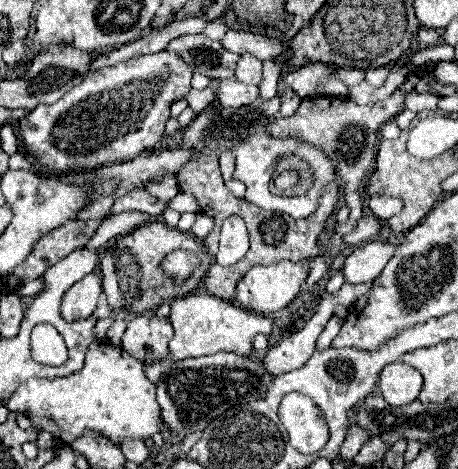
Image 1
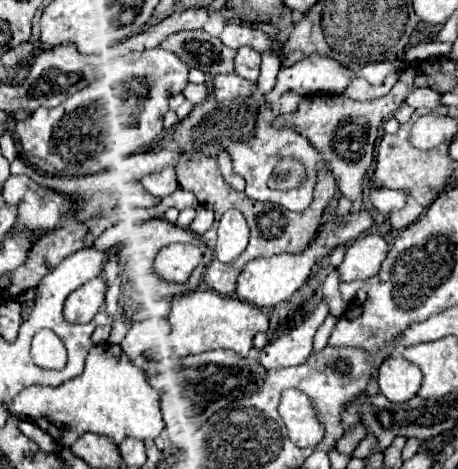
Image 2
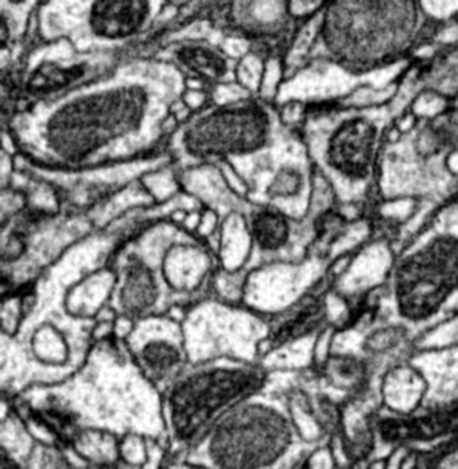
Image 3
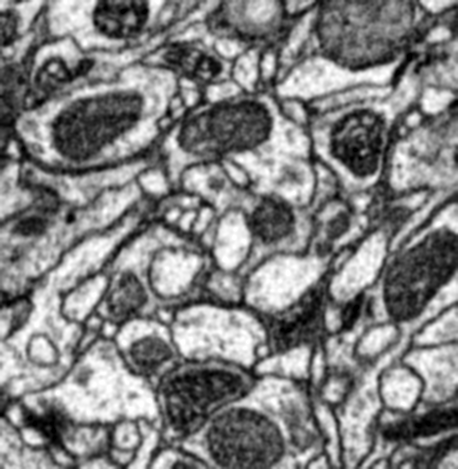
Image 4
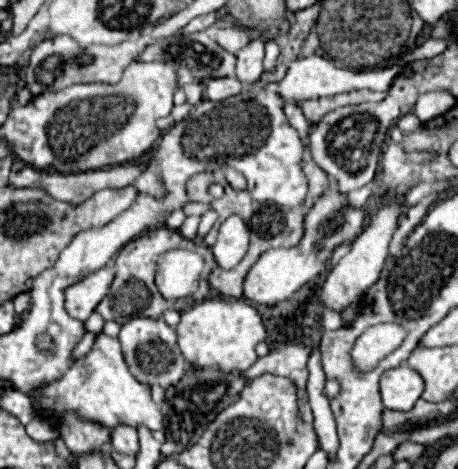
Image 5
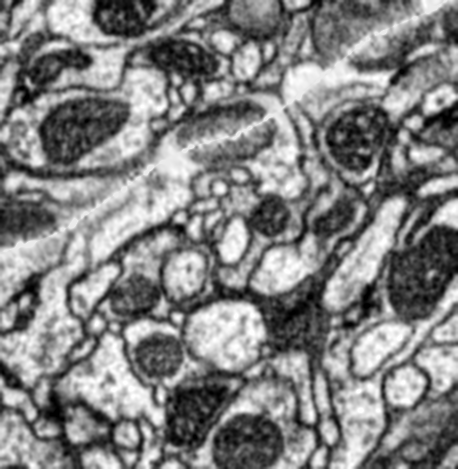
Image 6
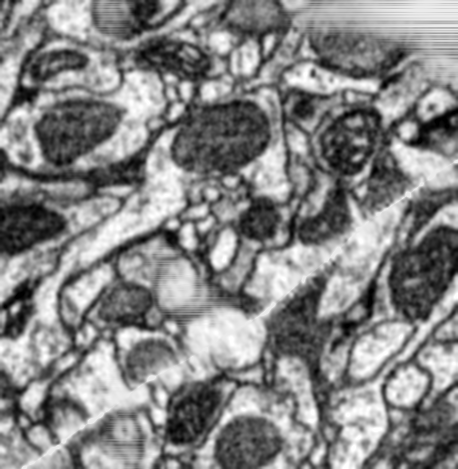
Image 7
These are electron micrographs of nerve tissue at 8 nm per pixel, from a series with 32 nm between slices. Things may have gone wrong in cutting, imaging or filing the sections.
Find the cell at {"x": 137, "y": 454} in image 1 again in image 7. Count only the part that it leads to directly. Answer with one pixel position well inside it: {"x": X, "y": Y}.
{"x": 125, "y": 432}

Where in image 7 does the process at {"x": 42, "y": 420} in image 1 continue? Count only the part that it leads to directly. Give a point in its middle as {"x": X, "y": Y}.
{"x": 96, "y": 386}

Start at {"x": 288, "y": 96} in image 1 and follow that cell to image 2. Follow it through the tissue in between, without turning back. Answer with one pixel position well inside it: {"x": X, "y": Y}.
{"x": 290, "y": 101}

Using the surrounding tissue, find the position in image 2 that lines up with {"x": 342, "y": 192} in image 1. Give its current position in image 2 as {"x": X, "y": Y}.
{"x": 341, "y": 187}

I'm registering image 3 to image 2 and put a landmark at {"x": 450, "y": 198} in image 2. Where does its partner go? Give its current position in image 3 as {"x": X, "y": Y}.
{"x": 453, "y": 209}

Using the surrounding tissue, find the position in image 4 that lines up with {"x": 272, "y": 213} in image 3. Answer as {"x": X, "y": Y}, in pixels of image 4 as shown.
{"x": 276, "y": 206}

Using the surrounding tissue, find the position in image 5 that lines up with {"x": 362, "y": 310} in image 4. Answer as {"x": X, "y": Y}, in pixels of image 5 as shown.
{"x": 363, "y": 308}

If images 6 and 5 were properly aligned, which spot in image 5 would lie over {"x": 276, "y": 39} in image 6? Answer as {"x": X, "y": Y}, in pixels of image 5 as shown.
{"x": 280, "y": 36}

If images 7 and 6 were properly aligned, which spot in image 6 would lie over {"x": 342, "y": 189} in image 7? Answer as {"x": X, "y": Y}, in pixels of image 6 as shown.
{"x": 351, "y": 182}

